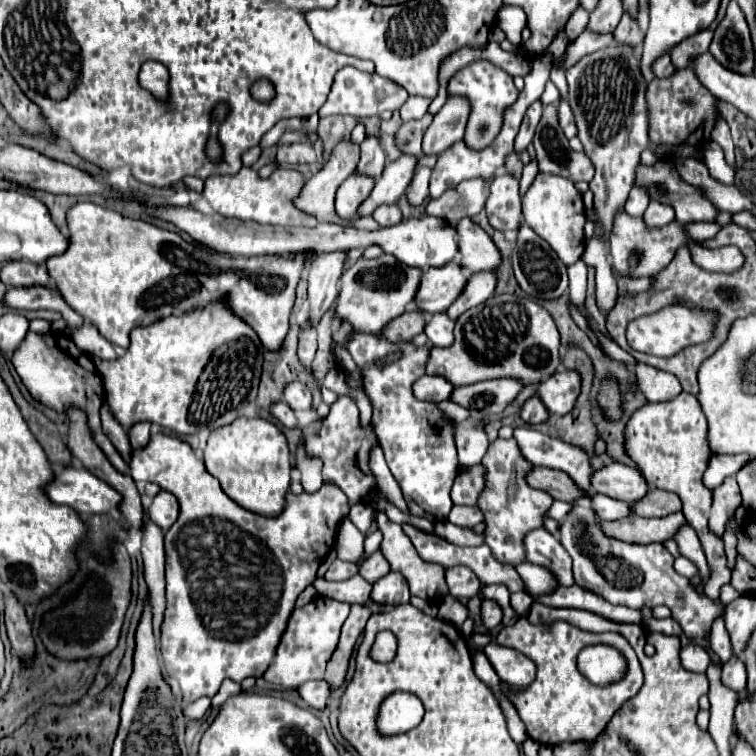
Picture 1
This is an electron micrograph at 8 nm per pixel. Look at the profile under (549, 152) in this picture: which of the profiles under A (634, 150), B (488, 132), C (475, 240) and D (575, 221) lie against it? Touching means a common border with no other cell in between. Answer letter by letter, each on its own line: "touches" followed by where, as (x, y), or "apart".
A: touches (592, 163)
B: apart
C: apart
D: touches (557, 174)

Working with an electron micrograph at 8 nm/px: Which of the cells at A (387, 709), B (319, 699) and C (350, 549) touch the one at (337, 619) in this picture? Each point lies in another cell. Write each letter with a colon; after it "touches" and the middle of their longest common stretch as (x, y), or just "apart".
A: apart
B: touches (309, 680)
C: apart

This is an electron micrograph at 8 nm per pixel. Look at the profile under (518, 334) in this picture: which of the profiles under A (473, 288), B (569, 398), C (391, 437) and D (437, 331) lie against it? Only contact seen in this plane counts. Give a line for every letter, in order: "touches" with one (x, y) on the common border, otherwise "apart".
A: touches (474, 306)
B: touches (549, 377)
C: touches (427, 359)
D: touches (453, 338)

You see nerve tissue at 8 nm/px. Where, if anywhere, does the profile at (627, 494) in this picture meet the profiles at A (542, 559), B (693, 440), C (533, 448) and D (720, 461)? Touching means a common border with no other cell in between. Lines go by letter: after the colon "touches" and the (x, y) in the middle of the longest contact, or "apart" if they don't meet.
A: apart
B: touches (644, 478)
C: touches (590, 482)
D: apart

